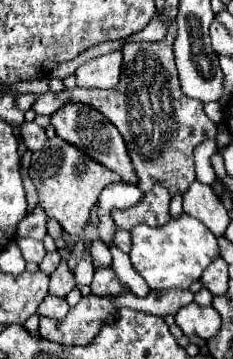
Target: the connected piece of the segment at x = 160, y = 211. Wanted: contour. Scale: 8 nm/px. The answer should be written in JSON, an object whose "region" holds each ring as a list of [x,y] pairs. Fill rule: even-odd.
{"region":[[[161,184],[153,186],[151,192],[147,192],[139,204],[125,208],[125,210],[113,210],[111,218],[117,228],[129,230],[135,224],[147,224],[147,226],[161,226],[169,220],[169,200],[171,194]]]}

